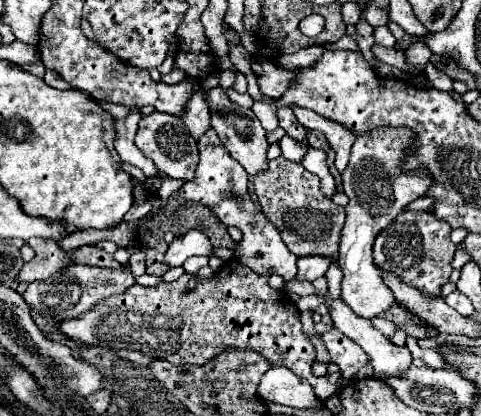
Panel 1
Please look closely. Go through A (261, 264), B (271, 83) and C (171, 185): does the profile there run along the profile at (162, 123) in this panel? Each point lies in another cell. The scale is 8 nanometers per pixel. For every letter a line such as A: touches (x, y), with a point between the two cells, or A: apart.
A: touches (197, 163)
B: apart
C: touches (171, 177)

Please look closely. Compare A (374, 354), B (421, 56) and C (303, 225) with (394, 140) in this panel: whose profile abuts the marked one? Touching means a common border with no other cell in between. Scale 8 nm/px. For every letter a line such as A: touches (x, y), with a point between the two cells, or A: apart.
A: touches (353, 310)
B: apart
C: touches (340, 235)

